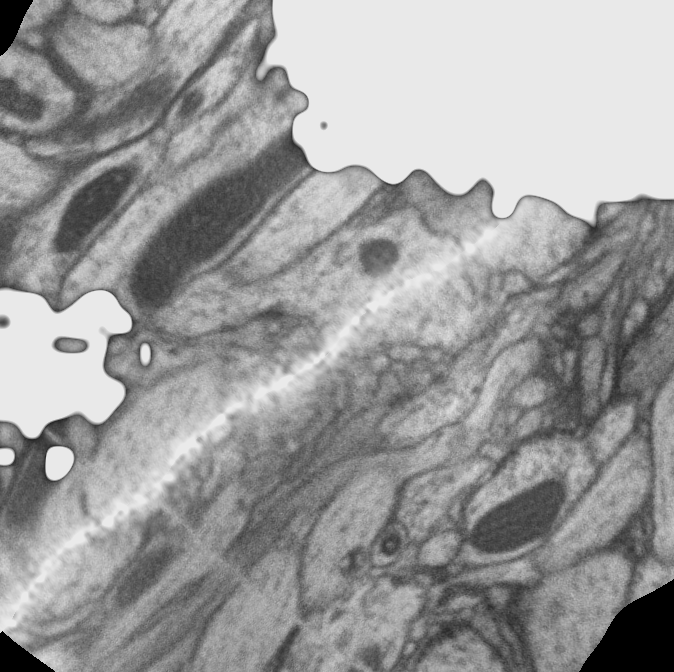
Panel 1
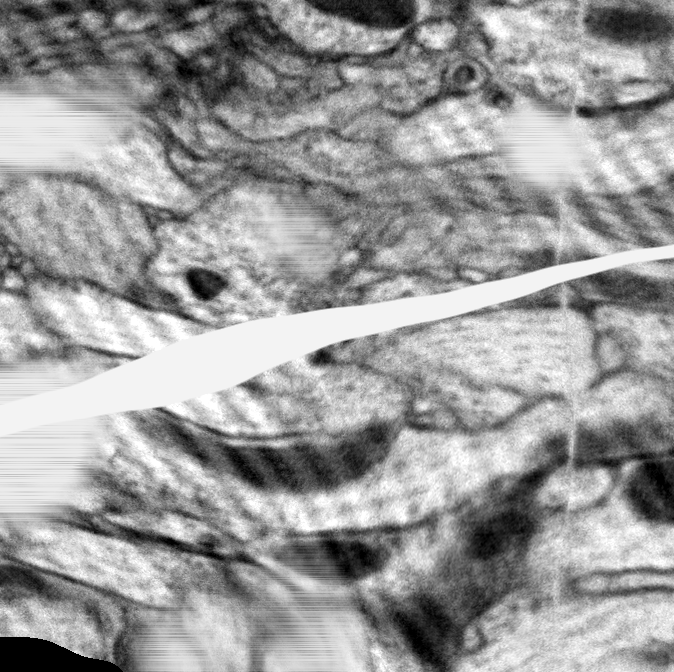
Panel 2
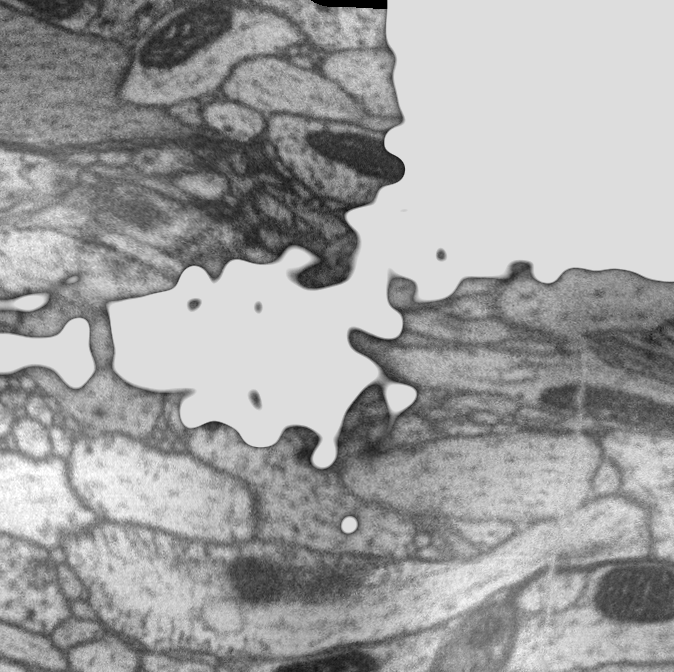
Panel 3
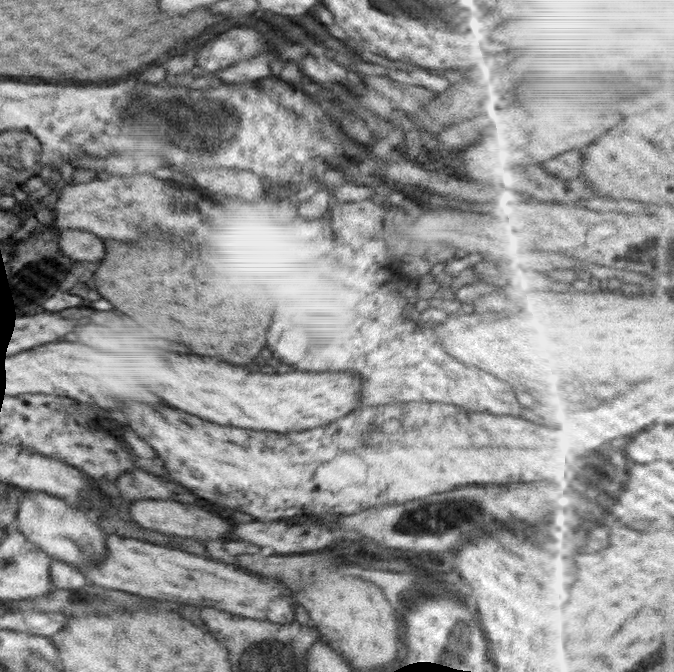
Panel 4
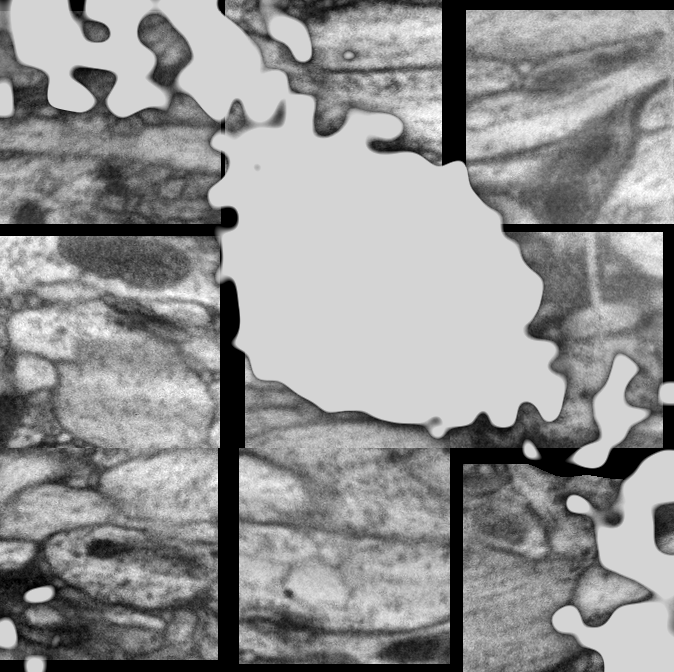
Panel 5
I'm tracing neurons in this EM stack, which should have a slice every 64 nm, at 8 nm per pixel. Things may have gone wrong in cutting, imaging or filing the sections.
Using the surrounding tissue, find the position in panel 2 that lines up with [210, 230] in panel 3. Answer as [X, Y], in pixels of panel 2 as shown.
[179, 85]

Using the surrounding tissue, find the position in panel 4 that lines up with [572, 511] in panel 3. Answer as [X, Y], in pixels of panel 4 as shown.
[669, 370]

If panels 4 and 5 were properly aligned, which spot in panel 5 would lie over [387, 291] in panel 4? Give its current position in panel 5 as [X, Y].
[108, 201]

